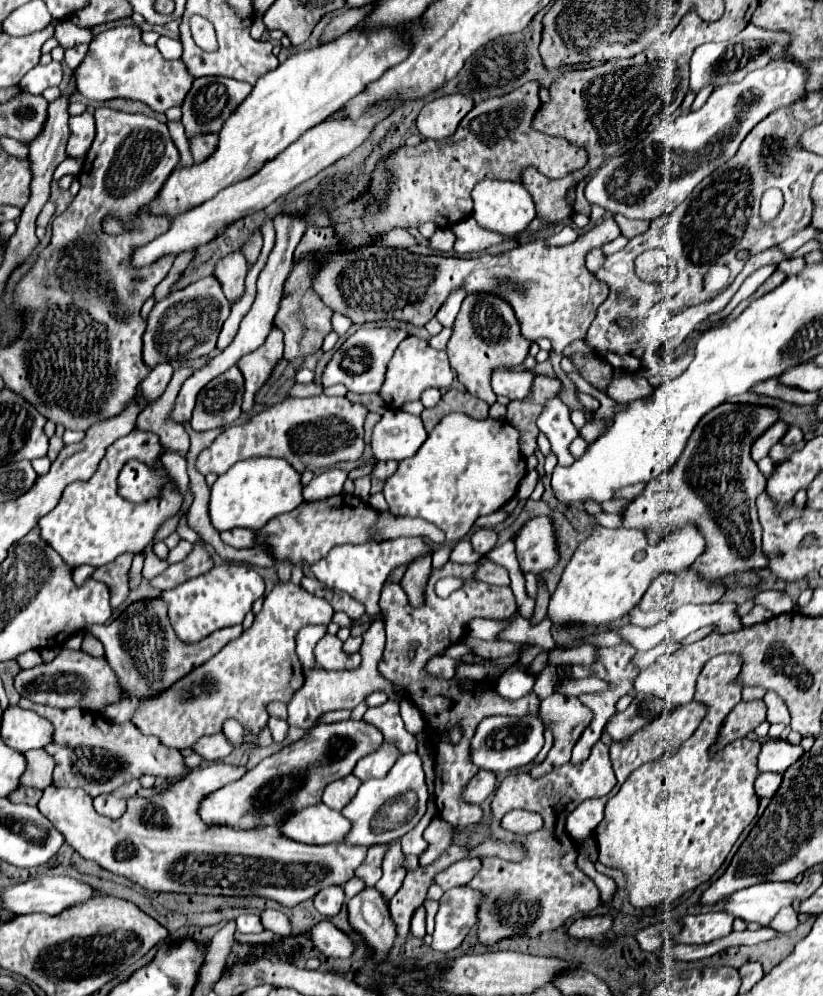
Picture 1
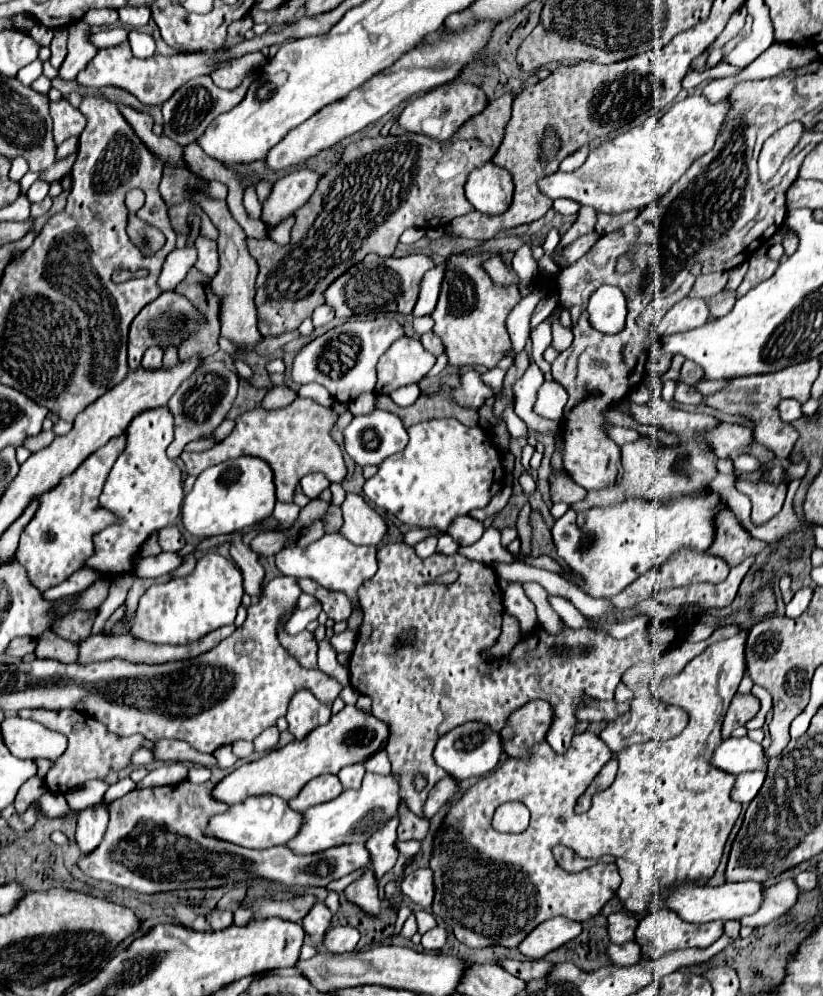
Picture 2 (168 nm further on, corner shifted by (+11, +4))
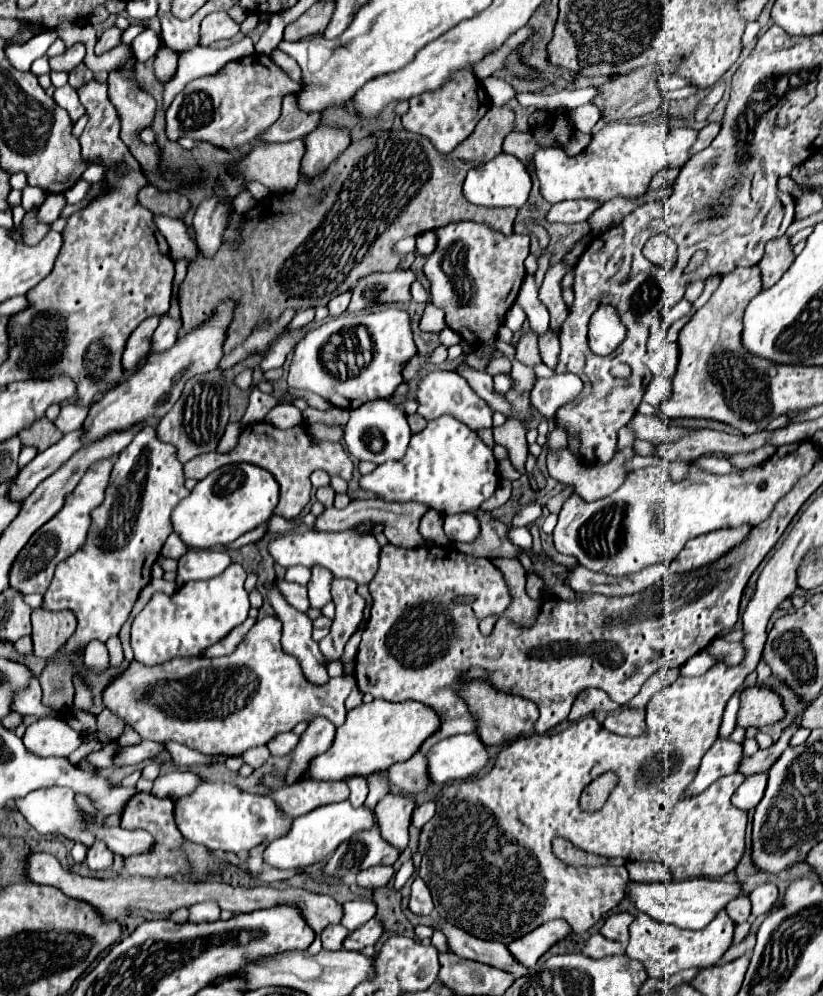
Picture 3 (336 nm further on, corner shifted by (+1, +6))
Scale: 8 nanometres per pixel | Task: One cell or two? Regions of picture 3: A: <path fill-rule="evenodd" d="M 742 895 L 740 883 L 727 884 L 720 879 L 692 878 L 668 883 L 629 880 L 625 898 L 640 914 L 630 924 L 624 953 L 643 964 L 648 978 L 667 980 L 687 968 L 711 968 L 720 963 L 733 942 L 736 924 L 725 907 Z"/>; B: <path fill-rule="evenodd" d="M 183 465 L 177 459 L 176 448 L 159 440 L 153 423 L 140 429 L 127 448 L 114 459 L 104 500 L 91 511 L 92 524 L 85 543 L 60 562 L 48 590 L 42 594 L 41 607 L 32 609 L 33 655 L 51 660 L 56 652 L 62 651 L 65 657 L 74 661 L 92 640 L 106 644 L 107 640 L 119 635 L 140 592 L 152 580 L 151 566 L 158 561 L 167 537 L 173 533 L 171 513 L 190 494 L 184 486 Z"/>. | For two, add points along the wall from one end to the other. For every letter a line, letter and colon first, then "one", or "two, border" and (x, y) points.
A: two, border (724, 910), (722, 909), (699, 929), (682, 928), (640, 913)
B: two, border (40, 608), (51, 611), (67, 609), (74, 615), (76, 622), (75, 630), (60, 650)

